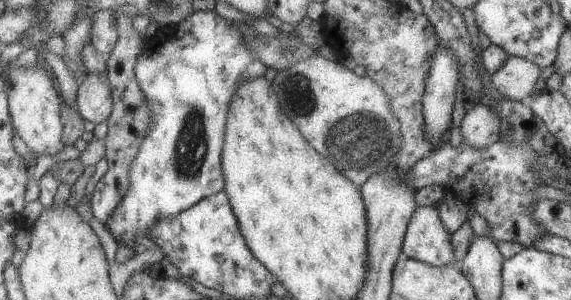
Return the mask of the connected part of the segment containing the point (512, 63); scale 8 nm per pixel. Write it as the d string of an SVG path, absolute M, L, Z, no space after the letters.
M510 56L506 64L491 75L491 80L505 98L522 102L533 93L540 73L541 68L532 61Z

